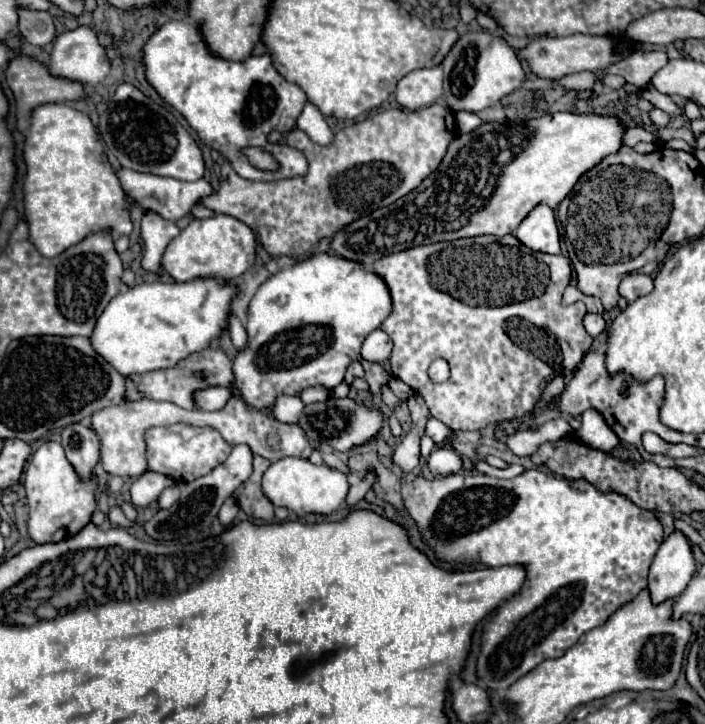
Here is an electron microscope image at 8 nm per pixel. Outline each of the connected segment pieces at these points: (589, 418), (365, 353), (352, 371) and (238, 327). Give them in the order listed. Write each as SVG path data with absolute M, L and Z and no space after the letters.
M586 410L582 414L582 426L576 434L584 444L598 448L602 452L610 452L620 444L618 436L612 432L612 428L602 420L602 416L596 410Z
M382 330L370 332L362 344L362 358L368 362L380 362L382 364L390 358L390 352L392 352L390 336L386 336L386 332L382 332Z
M356 360L356 362L352 362L352 364L348 366L344 382L346 382L346 384L352 384L352 382L354 382L354 378L364 378L364 368L362 368L362 364L360 364L358 360Z
M232 314L232 316L230 316L230 328L228 328L228 332L230 332L232 344L234 344L234 346L236 346L238 350L246 348L246 344L248 344L248 336L246 336L246 328L242 326L242 322L240 322L240 318L238 318L236 314Z

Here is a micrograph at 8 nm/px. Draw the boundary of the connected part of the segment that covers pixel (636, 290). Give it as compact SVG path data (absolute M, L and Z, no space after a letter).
M628 274L620 282L620 296L624 296L628 302L634 302L636 298L650 294L652 288L654 288L652 276L646 276L646 274Z

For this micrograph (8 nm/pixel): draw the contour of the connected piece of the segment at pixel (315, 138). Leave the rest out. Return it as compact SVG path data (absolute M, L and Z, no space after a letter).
M310 102L306 104L306 108L302 110L300 118L298 118L298 128L302 132L308 134L308 138L316 144L328 146L332 142L332 130L328 128L324 116L318 112L316 106L312 106Z

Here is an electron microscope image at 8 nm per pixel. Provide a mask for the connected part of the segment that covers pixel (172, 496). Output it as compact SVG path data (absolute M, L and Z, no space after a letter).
M174 484L174 486L166 488L166 490L160 494L158 504L160 504L160 508L170 508L170 506L172 506L176 500L178 500L178 486Z

